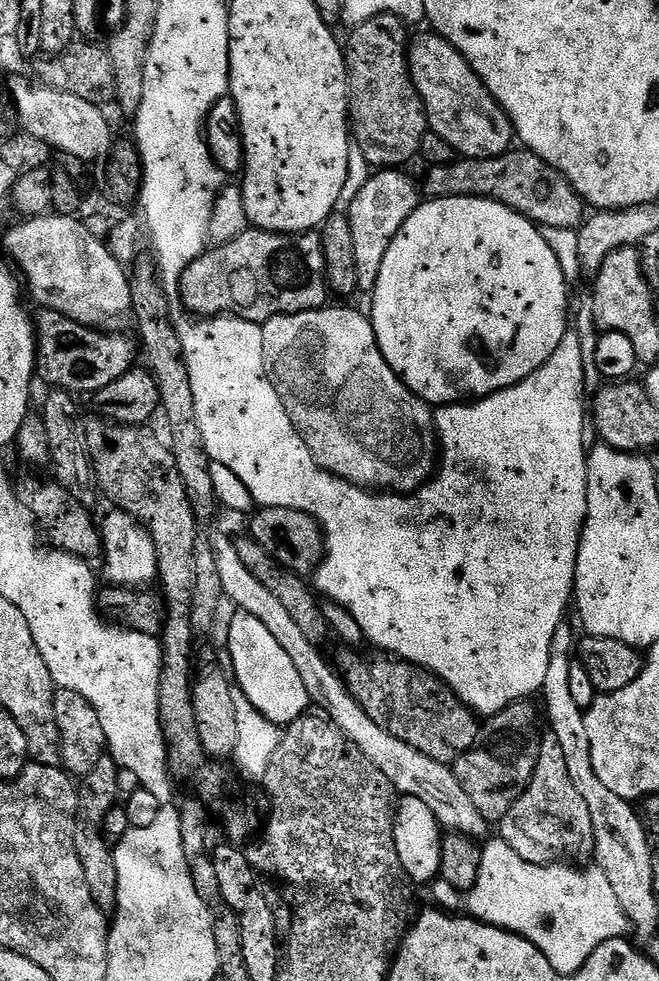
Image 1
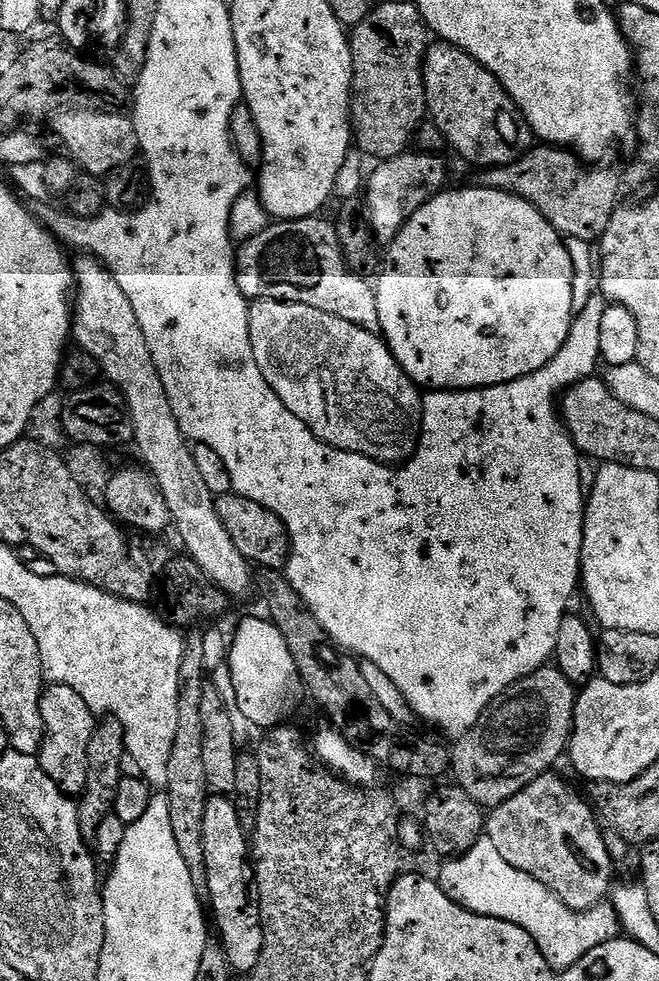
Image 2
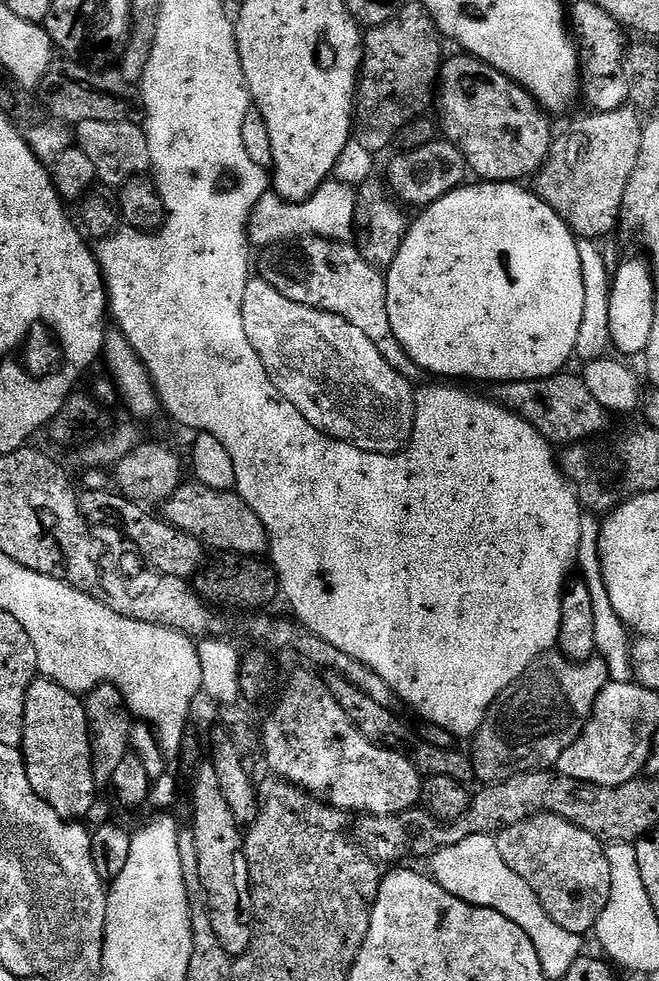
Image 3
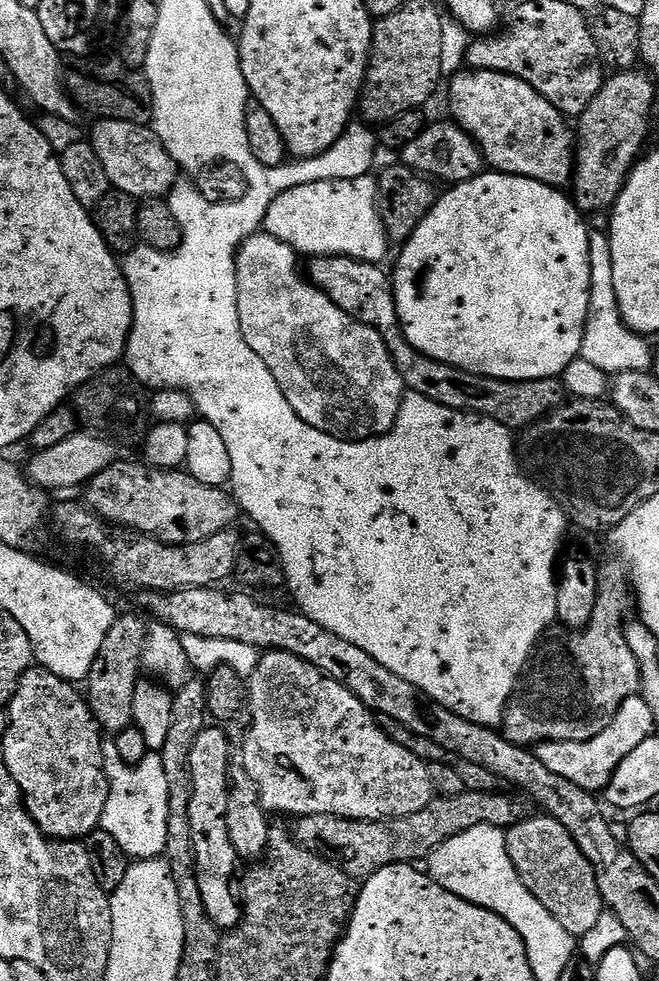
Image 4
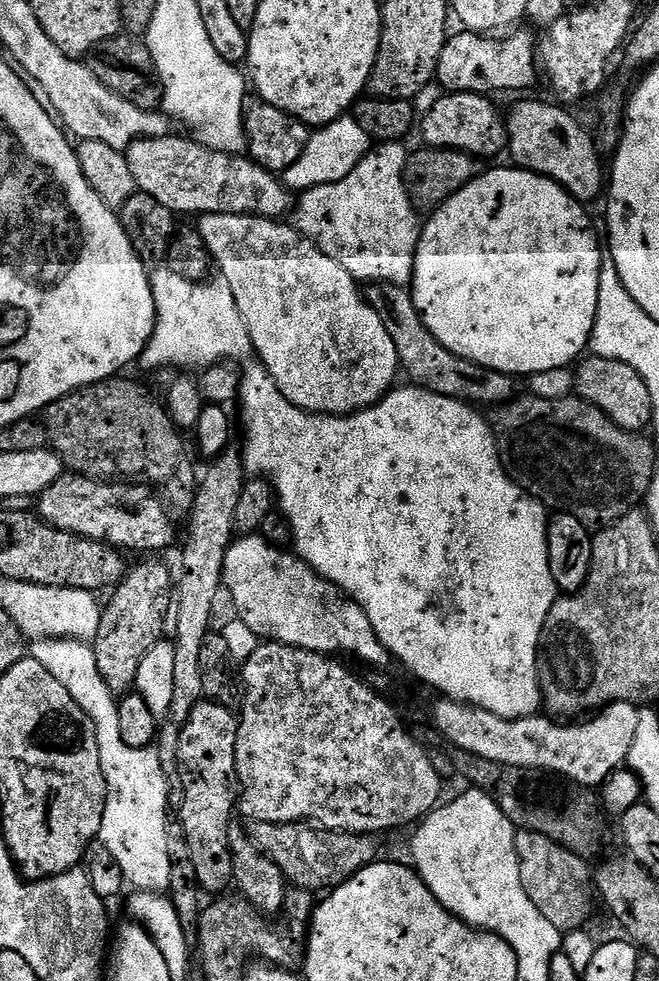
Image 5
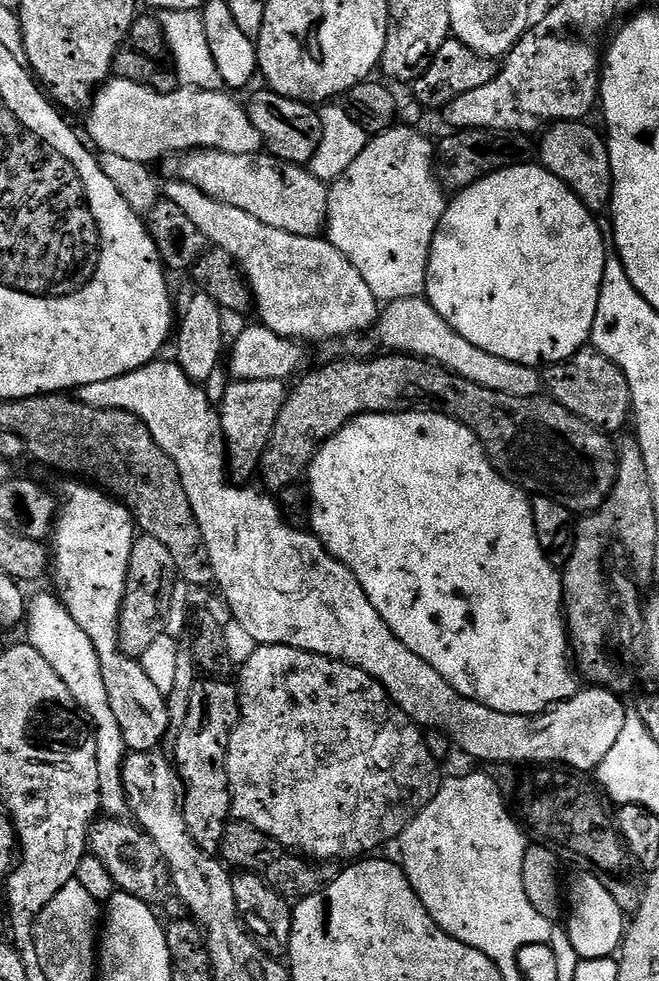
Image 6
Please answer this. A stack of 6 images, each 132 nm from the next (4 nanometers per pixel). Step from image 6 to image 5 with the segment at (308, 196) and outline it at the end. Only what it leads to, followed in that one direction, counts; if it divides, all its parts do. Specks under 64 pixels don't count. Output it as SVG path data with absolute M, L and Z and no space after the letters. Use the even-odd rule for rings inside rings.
M169 134L133 140L126 155L130 174L134 174L139 191L150 194L150 198L162 202L162 206L177 214L251 214L280 218L287 208L289 211L293 207L293 193L285 188L279 175L266 171L247 155L230 156L184 136Z

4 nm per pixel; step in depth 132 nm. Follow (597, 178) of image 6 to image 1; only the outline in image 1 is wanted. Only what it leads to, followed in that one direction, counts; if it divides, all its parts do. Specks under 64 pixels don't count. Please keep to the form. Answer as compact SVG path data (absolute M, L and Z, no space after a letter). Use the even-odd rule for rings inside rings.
M425 30L411 37L408 46L408 69L424 103L428 126L437 132L461 156L470 160L494 158L509 151L514 144L510 118L492 97L490 90L474 74L470 62L453 44L434 31Z

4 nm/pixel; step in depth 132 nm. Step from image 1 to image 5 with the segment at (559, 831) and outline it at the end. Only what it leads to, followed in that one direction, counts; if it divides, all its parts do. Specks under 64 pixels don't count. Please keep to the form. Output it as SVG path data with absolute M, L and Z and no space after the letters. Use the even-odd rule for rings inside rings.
M517 831L515 852L517 876L522 883L524 897L538 910L540 916L546 918L548 924L560 934L583 929L592 914L592 900L594 904L592 870L587 866L589 863L545 835L532 831Z

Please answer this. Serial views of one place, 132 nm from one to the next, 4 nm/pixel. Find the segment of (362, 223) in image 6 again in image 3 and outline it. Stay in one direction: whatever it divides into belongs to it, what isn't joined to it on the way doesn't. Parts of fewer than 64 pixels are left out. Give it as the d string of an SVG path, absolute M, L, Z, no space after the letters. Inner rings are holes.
M332 178L305 200L284 200L277 192L267 191L252 206L248 218L248 243L253 249L263 250L271 244L283 240L293 240L298 236L321 236L327 240L353 239L355 187L341 184Z

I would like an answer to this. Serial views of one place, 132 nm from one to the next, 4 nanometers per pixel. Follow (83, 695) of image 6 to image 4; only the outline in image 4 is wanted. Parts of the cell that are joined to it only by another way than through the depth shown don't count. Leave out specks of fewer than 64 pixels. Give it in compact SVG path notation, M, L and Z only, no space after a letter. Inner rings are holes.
M105 741L101 748L108 784L106 807L100 819L101 831L110 834L131 859L161 857L169 832L169 782L159 753L150 752L141 763L131 765L118 754L115 741Z

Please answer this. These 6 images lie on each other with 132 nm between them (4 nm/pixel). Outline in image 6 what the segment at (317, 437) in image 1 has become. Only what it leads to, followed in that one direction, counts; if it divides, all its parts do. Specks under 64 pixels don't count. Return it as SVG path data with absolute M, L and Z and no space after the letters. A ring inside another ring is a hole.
M168 180L162 188L163 199L174 202L198 230L207 238L209 245L221 248L230 253L236 265L244 273L244 278L252 290L254 312L259 323L265 328L274 330L274 334L285 336L287 340L305 342L313 340L320 344L323 340L344 340L347 336L356 336L373 327L378 320L378 301L376 295L366 286L362 274L354 270L354 266L326 238L320 236L299 236L286 234L286 230L274 230L274 226L266 226L266 222L258 222L246 210L238 210L235 206L226 206L226 202L218 202L210 198L210 194L202 194L198 186L181 180Z

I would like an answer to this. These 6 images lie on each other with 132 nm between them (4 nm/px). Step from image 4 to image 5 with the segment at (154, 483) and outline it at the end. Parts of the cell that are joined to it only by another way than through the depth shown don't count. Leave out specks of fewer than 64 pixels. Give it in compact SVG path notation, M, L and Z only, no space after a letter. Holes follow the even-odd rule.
M65 474L50 486L46 486L46 490L40 493L35 504L37 508L35 511L38 513L39 519L52 528L72 532L75 536L84 537L85 540L103 540L111 544L113 548L123 550L125 553L160 554L163 548L171 546L172 539L176 536L175 530L172 529L171 518L173 519L173 517L163 499L143 482L91 480L89 476Z

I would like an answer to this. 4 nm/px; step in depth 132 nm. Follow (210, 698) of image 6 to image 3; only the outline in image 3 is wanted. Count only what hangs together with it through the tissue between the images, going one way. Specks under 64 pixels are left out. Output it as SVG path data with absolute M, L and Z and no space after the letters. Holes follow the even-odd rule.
M210 762L201 763L196 770L196 777L192 780L190 831L194 834L194 846L198 846L198 874L202 878L202 886L206 886L214 934L218 934L218 942L222 942L222 950L235 958L244 953L252 941L248 931L249 905L244 873L247 867L245 833L234 814L230 814L226 794L222 794L222 782L218 782L218 770L214 770Z

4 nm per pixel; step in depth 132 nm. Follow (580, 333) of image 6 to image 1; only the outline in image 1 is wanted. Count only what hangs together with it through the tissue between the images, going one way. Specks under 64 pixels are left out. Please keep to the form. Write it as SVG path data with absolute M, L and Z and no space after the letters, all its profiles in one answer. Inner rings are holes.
M442 198L441 200L425 199L406 218L406 226L398 230L398 238L390 242L390 250L386 250L386 258L382 262L382 274L378 274L375 292L371 293L372 312L370 319L372 329L376 331L376 341L380 352L386 358L390 370L411 390L419 400L429 406L458 404L480 399L481 396L492 396L495 392L506 390L534 374L548 359L554 350L558 350L558 342L570 331L568 324L568 292L570 285L564 281L562 266L558 266L558 258L554 258L554 250L546 246L543 231L522 214L510 210L493 200L482 198Z

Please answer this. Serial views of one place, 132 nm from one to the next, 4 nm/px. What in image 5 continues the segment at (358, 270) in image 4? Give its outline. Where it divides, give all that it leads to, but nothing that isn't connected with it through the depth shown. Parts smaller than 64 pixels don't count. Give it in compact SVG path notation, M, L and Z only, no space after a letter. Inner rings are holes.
M372 282L367 285L366 299L382 318L382 326L386 326L394 342L394 350L398 350L403 375L408 375L412 379L409 381L415 387L426 388L429 392L449 396L455 400L471 402L476 406L503 406L517 395L517 381L513 377L458 358L458 354L450 354L446 346L436 341L420 320L411 291L407 287Z

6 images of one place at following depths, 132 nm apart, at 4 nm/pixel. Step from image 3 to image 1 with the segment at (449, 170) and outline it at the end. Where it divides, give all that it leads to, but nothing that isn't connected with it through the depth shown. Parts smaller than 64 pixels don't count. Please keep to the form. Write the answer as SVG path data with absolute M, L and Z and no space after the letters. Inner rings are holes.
M376 170L371 173L352 204L347 205L350 235L354 241L354 267L358 274L358 289L371 294L376 290L378 274L382 274L382 262L390 242L398 238L398 230L406 226L406 218L418 210L422 203L422 188L407 176L404 170Z

